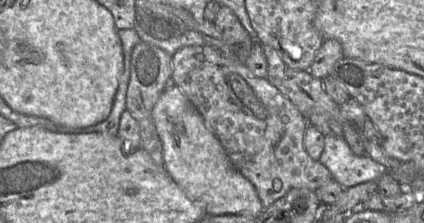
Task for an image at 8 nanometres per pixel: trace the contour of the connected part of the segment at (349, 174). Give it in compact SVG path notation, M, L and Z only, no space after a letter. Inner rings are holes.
M325 136L324 150L318 161L330 171L333 179L344 189L367 181L378 180L386 172L385 167L374 161L370 156L355 155L343 137Z

